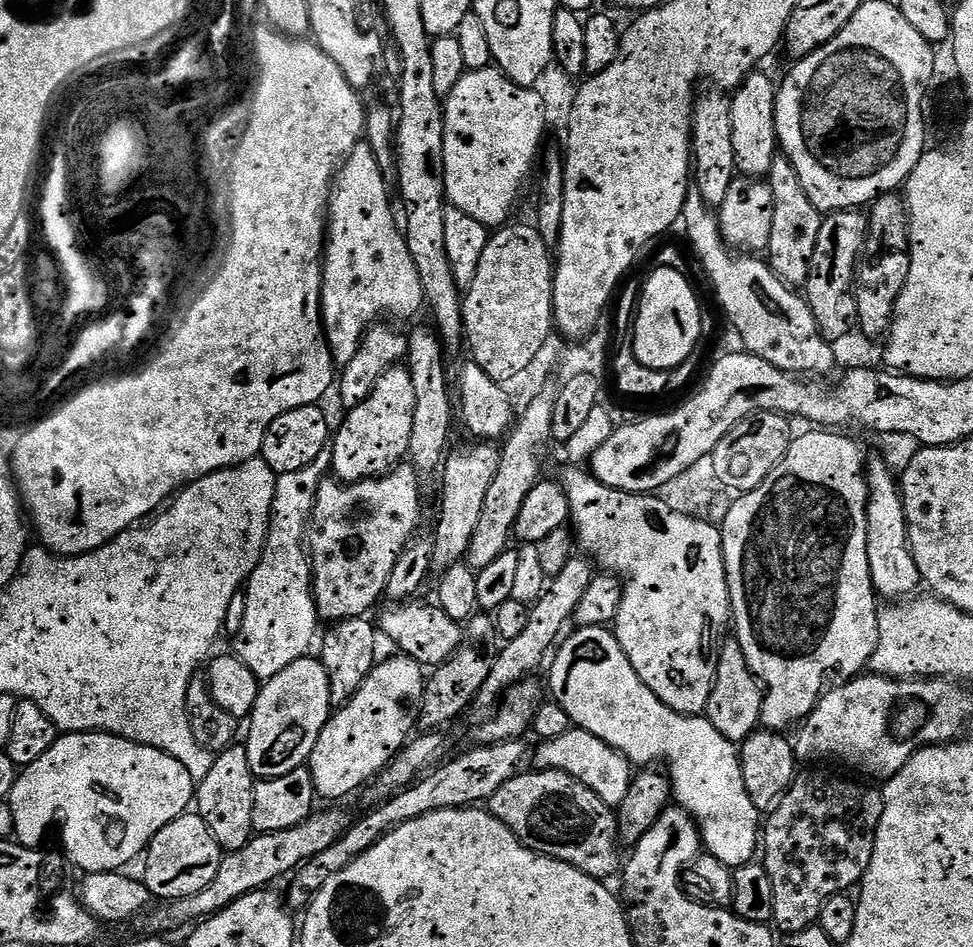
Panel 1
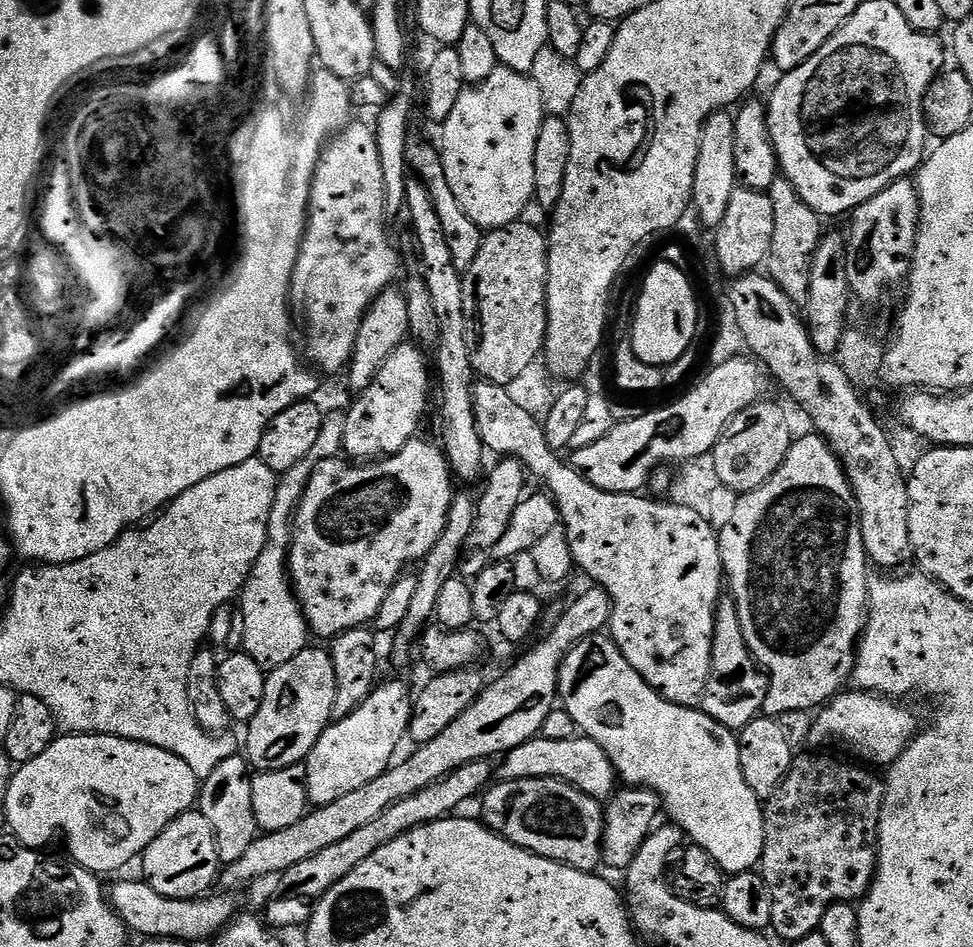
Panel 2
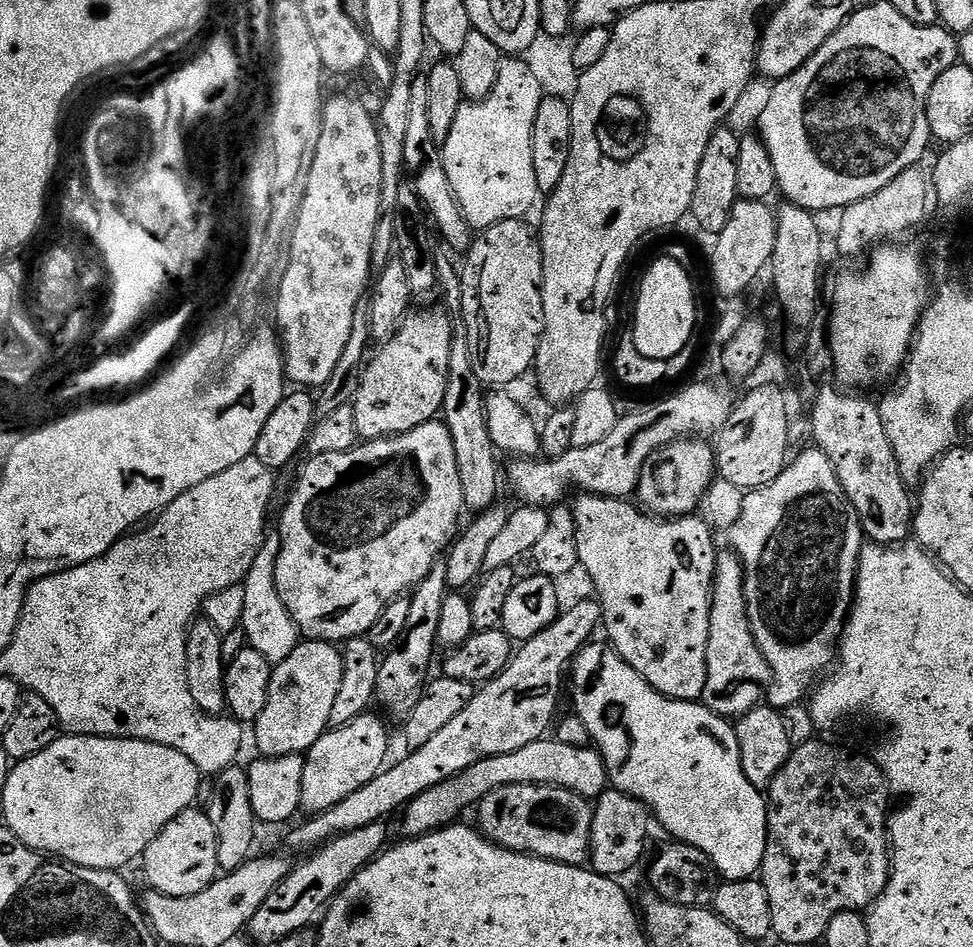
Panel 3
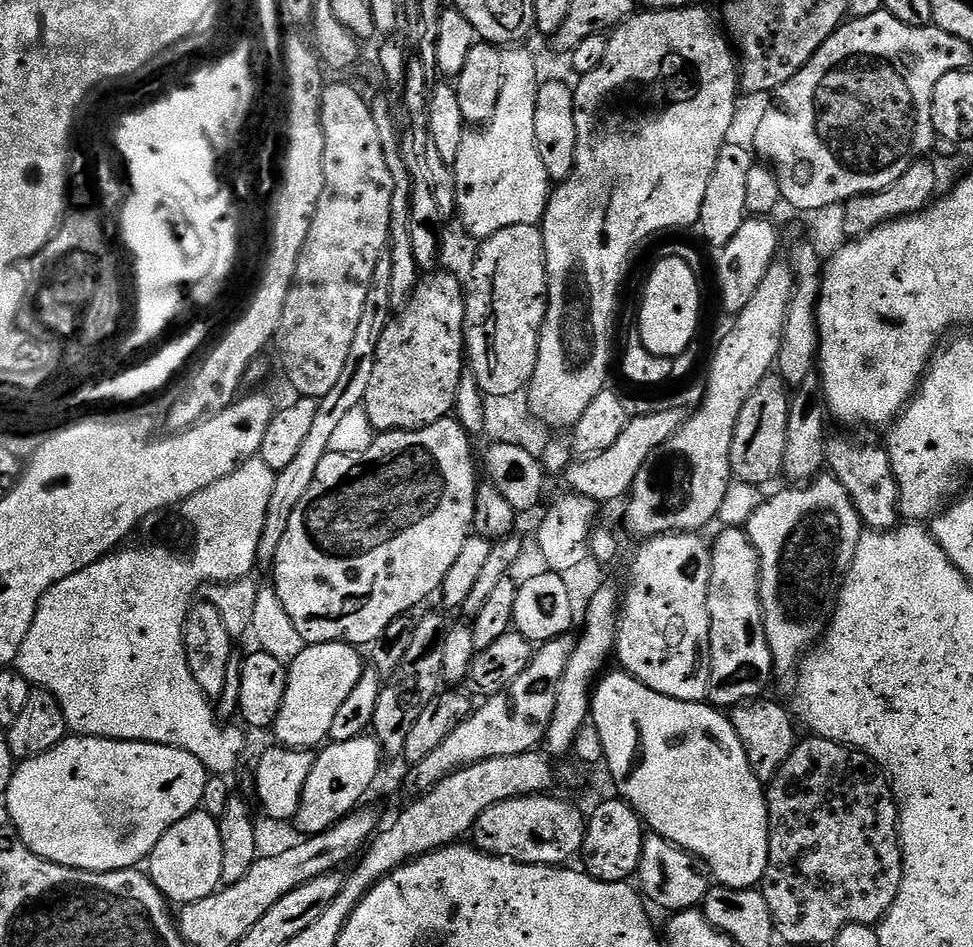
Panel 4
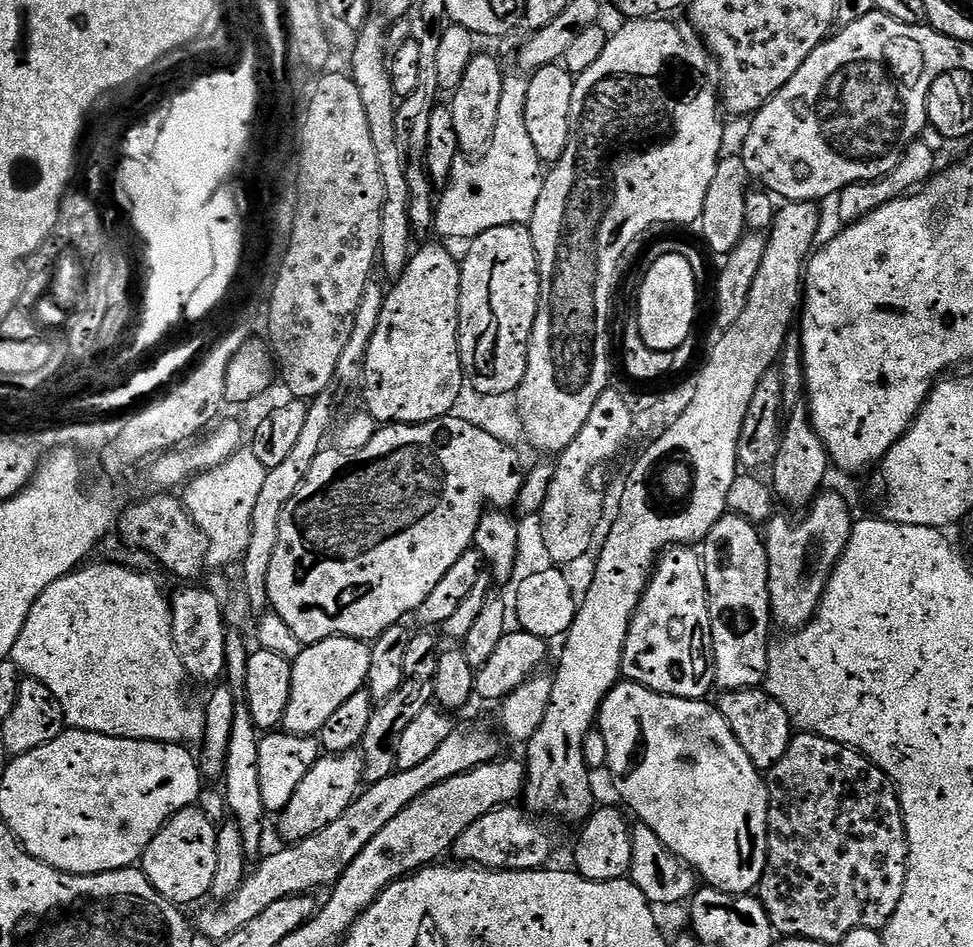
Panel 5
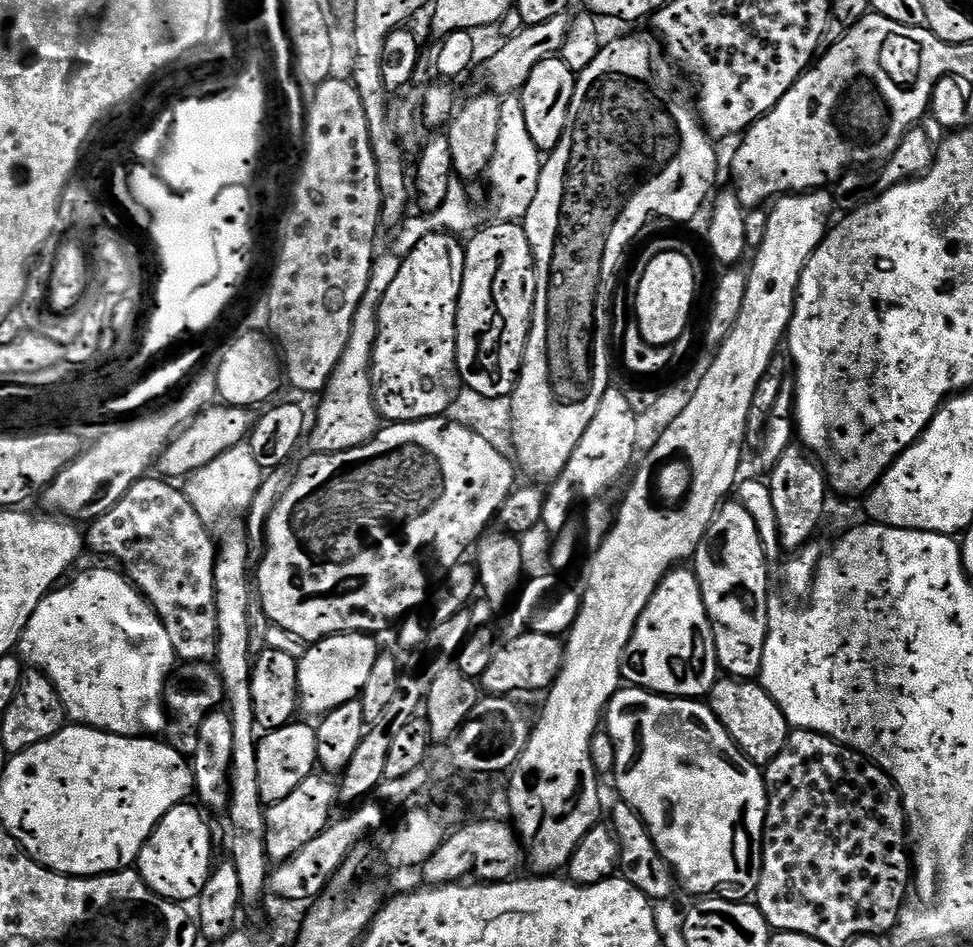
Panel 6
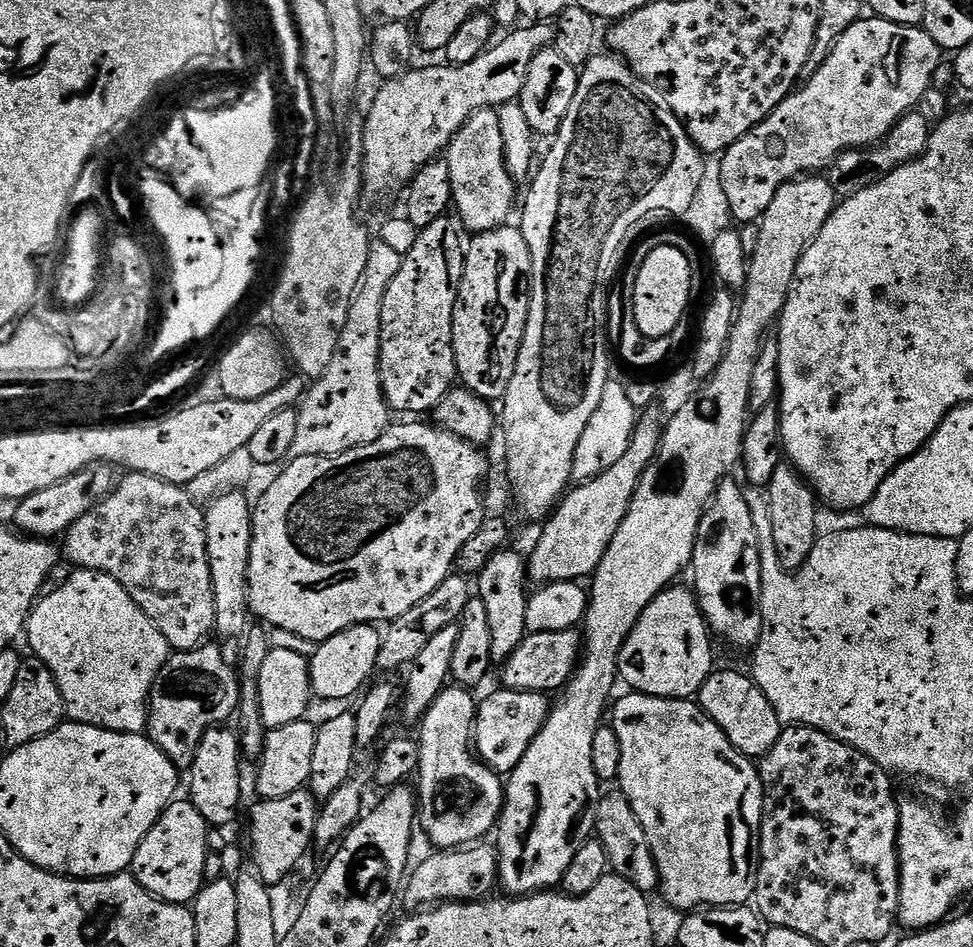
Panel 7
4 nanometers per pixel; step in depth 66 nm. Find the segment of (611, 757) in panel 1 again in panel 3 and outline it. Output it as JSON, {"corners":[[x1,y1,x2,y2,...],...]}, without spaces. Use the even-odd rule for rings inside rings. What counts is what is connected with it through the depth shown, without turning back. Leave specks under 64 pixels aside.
{"corners":[[545,738,514,750,514,754,502,754,486,758,465,772,460,772,453,780,442,782,414,798,407,808,403,809,404,836,415,838,425,836,427,832,436,832,450,824,457,823,468,807,486,798,494,790,511,784,545,784,555,788,565,788,589,802,594,802,602,793,609,791,608,768,595,747,575,748,566,746,554,738]]}

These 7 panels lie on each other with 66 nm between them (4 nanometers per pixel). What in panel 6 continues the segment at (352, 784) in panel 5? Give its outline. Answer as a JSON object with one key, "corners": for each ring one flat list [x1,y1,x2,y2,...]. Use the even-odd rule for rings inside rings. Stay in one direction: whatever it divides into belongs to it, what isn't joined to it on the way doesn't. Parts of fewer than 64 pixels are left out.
{"corners":[[313,774,306,777,302,786,294,790,282,802,267,805,264,817,266,818,266,850,268,859,272,862,289,860,306,842,318,838,322,830,328,827,333,819,332,807,338,804,338,784,331,775]]}

